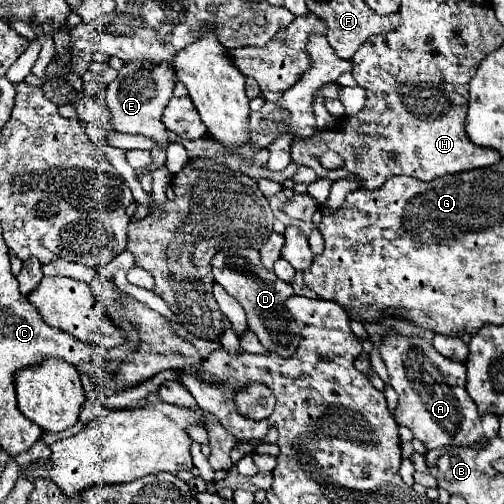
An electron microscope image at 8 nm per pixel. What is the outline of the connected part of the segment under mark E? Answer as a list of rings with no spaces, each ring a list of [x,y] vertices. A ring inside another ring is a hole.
[[[146,62],[124,64],[124,68],[118,72],[118,78],[108,84],[108,92],[104,98],[104,106],[110,110],[110,124],[116,132],[142,134],[146,138],[152,138],[156,148],[168,148],[170,140],[164,124],[160,122],[160,114],[172,98],[172,70],[172,66],[148,66]]]

